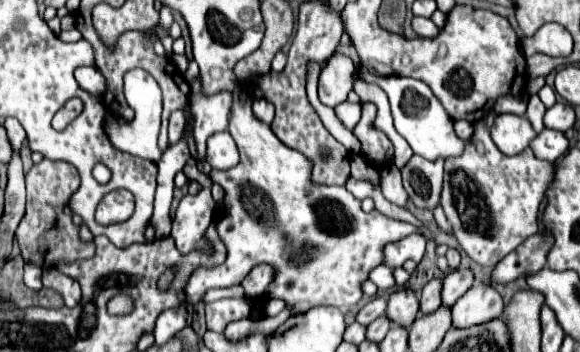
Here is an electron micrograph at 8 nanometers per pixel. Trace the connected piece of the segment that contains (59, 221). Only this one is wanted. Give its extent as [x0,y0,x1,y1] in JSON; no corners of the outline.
[16,160,96,268]

